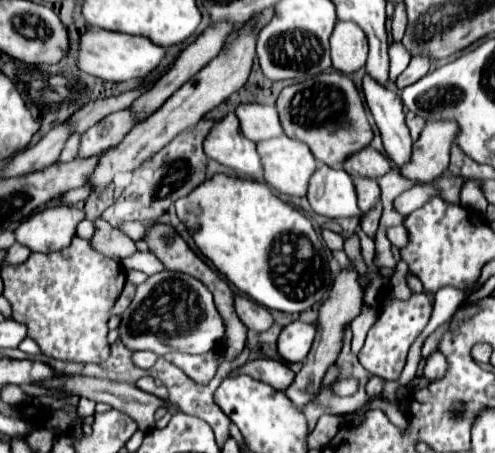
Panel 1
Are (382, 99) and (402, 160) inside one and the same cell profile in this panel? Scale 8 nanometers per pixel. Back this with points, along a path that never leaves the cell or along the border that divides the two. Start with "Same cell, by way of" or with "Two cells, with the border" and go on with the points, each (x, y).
Same cell, by way of (391, 122), (395, 140)

